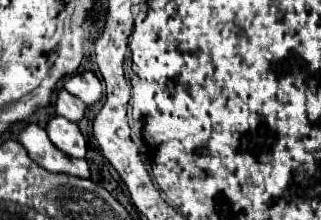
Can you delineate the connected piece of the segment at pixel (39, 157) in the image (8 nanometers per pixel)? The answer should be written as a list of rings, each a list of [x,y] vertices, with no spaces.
[[[28,123],[20,131],[18,141],[26,147],[30,159],[36,161],[38,165],[42,165],[44,169],[48,169],[52,173],[68,173],[68,175],[76,175],[76,177],[90,177],[86,159],[74,159],[74,157],[68,157],[66,153],[60,153],[52,145],[52,141],[48,139],[46,131],[40,125]]]

